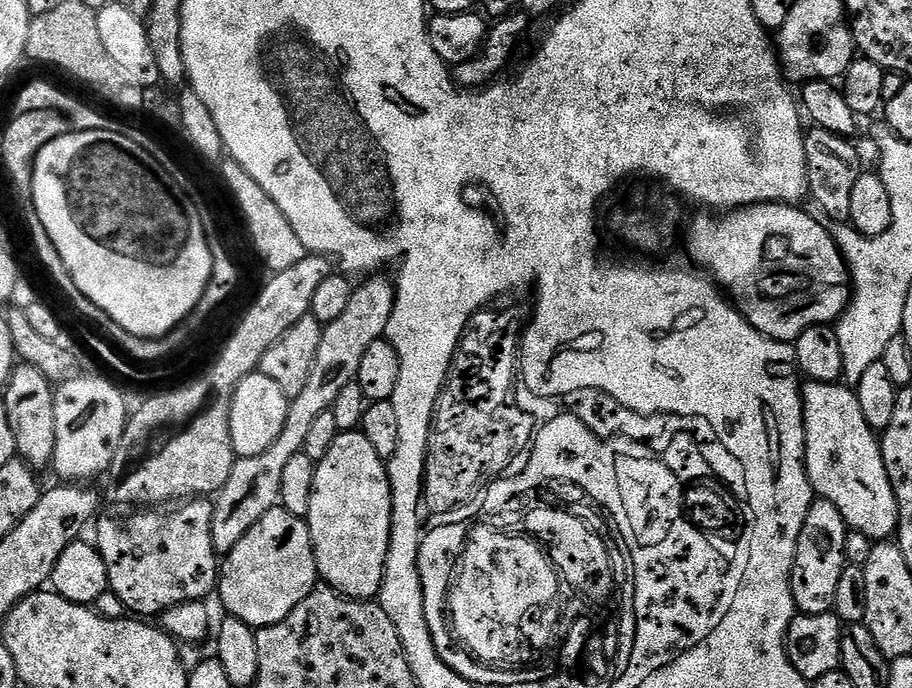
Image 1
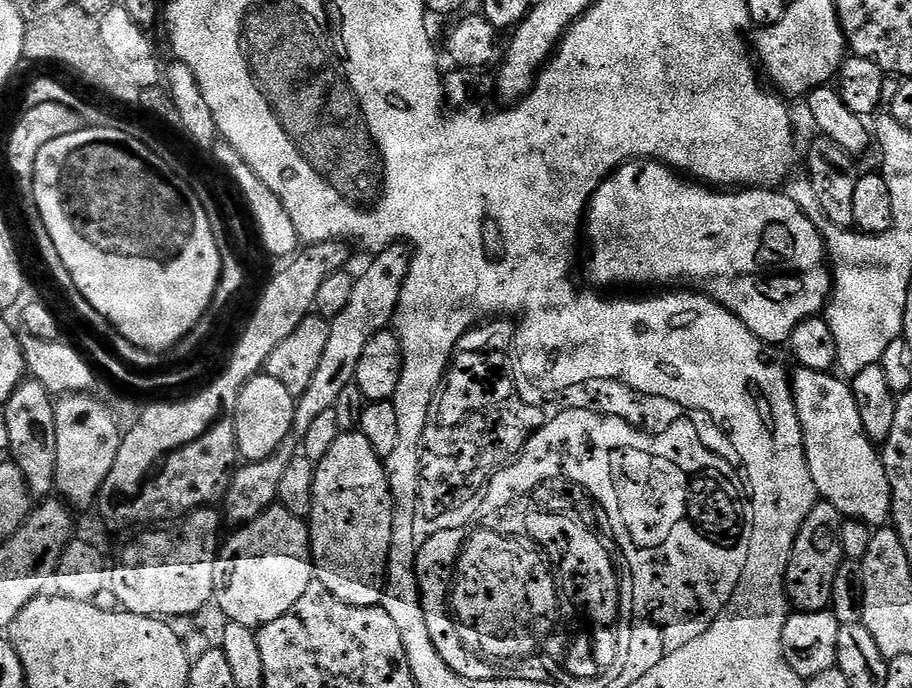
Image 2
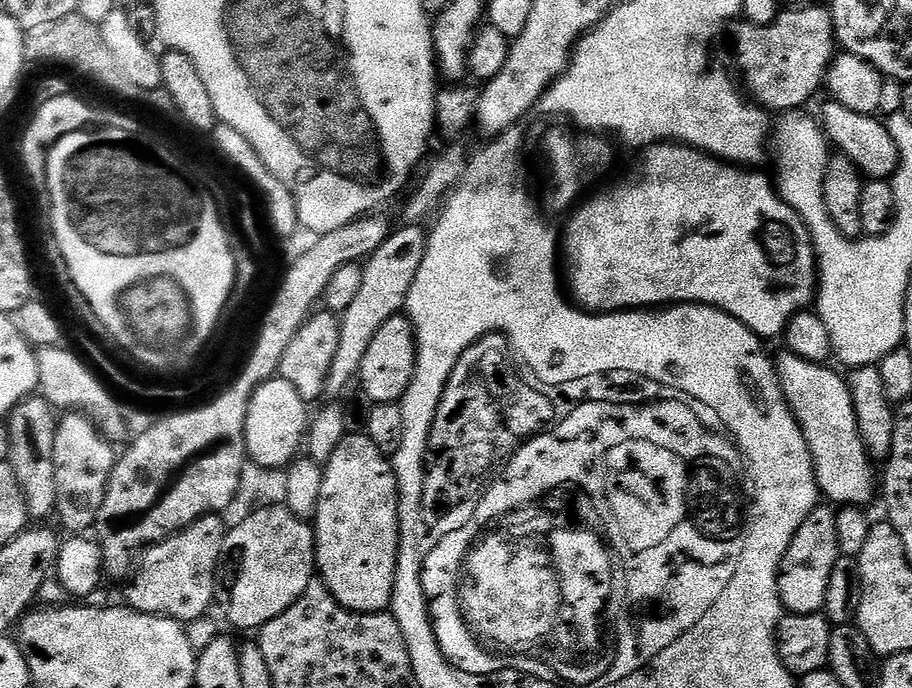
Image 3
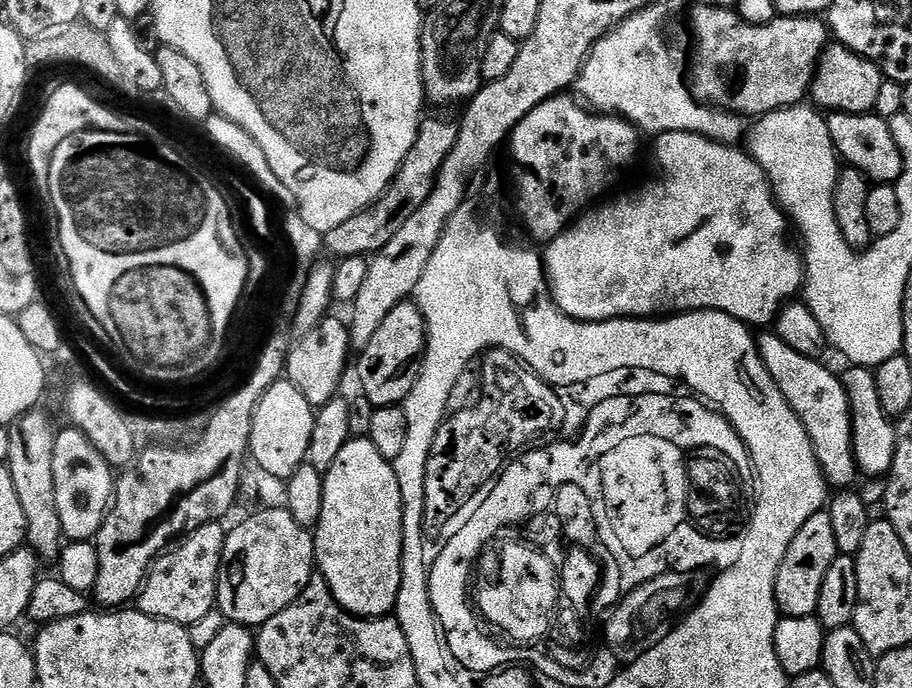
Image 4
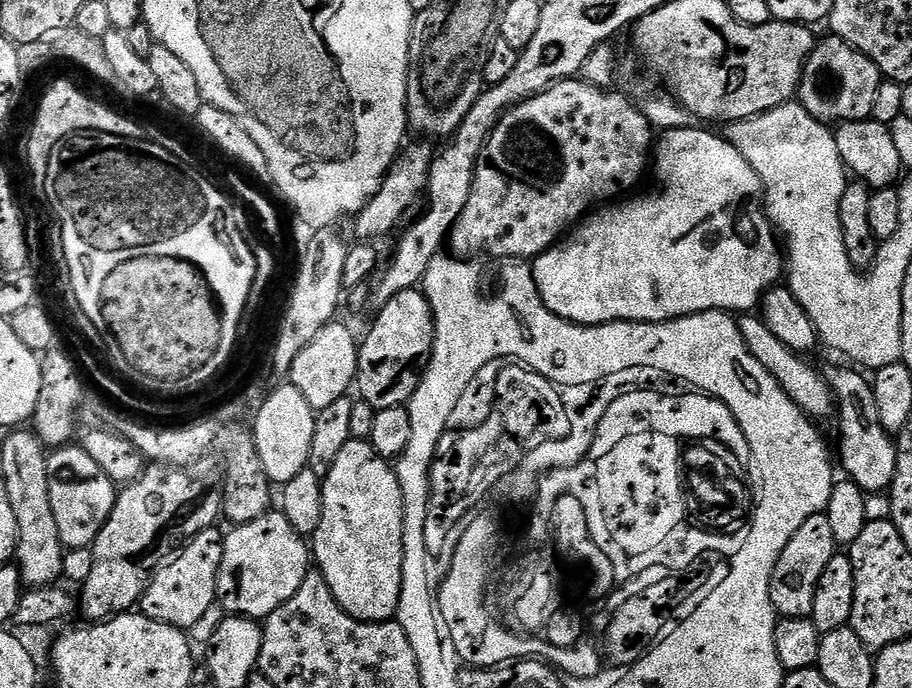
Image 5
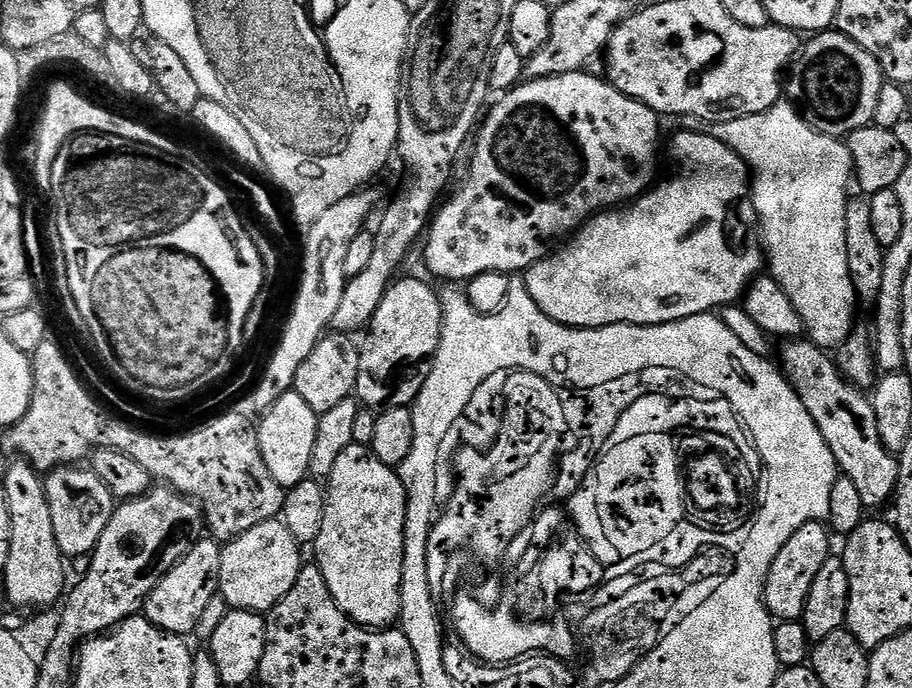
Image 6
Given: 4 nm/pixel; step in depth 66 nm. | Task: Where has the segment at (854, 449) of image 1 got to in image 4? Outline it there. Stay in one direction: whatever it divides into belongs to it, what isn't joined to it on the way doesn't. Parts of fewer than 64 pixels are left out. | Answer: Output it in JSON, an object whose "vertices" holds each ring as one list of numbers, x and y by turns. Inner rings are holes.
{"vertices":[[764,330,761,332,764,333,756,336,756,349,760,352,760,357,770,378,774,378,774,386,778,386,778,390,782,390,782,398,786,398,790,410,794,410,794,414,798,414,798,418,814,446,814,454,818,458,818,466,822,470,824,479,833,489,851,489,855,485,852,483,855,482,856,476,858,477,858,469,856,455,852,449,852,411,848,405,848,391,844,388,843,379,837,373,835,376,824,365,824,362,806,358,806,354,798,354,798,350,794,350,794,346,786,346,786,342,782,342,782,338,776,331]]}

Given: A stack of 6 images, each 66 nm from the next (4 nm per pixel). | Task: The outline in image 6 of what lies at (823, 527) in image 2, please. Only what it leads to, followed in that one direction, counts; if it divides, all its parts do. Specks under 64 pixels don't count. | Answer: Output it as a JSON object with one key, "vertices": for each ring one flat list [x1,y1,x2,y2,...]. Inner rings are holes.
{"vertices":[[821,521,810,522,802,526,802,530,794,530,794,538,778,550,778,558,774,558,764,583,764,605,777,621,800,620,803,617,810,586,814,586,814,578,818,578,822,562,826,562,834,552,832,540,828,537,829,529,824,527]]}

